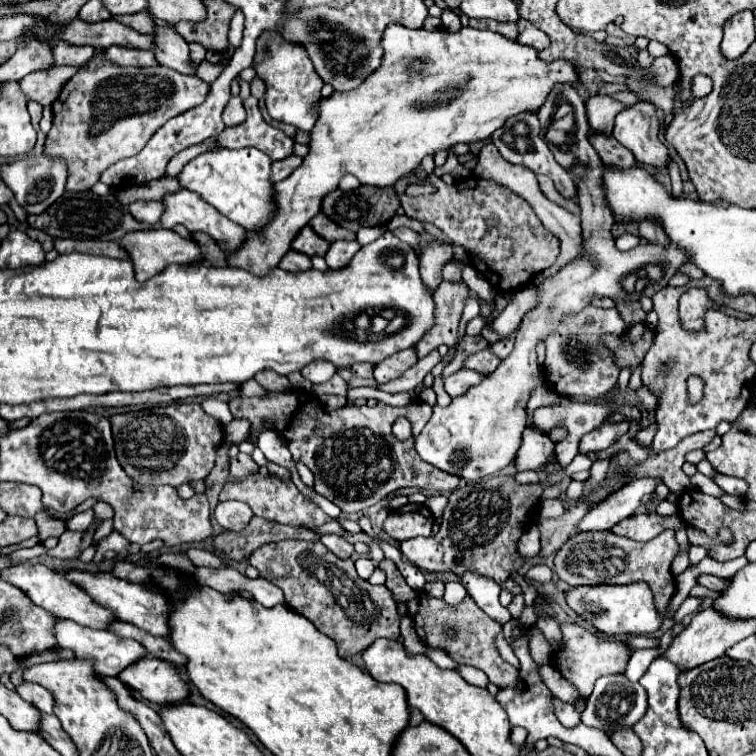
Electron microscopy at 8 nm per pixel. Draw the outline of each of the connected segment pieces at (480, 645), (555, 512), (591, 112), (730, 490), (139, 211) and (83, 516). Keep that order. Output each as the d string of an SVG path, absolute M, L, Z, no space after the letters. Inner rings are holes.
M385 558L385 570L387 574L387 582L385 586L391 590L395 602L401 602L407 606L407 616L415 622L415 632L421 638L421 642L429 648L435 650L443 650L447 652L457 664L469 664L475 666L479 670L483 670L489 678L489 682L493 682L499 688L507 688L517 684L517 668L513 668L511 664L507 664L497 648L495 648L495 636L501 632L501 626L495 624L495 620L491 620L477 604L475 600L471 600L469 596L465 596L465 600L457 606L449 606L443 598L433 598L429 596L425 590L413 590L405 578L399 574L397 566L393 564L393 560ZM447 626L453 626L457 630L457 638L455 640L447 640L447 636L443 634L443 630Z
M543 500L543 502L541 502L539 514L541 514L543 518L557 518L557 516L561 516L563 512L565 512L565 506L563 506L561 500Z
M599 94L599 96L589 98L587 100L587 118L589 118L591 128L605 136L611 136L613 126L615 126L615 116L619 112L623 112L623 108L627 108L627 106L617 102L611 96Z
M715 472L713 476L713 482L725 490L727 494L733 494L737 498L745 498L745 492L747 492L747 482L741 480L741 478L733 478L733 476L723 476L719 472Z
M133 202L129 204L129 212L141 220L141 222L147 222L147 224L157 224L161 214L163 214L163 204L161 202Z
M87 510L87 512L75 514L73 518L69 518L67 520L67 528L73 530L73 532L85 532L91 522L93 522L93 510Z

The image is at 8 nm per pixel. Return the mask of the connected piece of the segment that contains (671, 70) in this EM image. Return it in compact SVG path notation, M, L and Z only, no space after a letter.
M663 56L663 58L655 58L655 62L651 66L651 74L657 76L655 82L659 86L669 86L673 80L679 78L679 68L677 68L673 56Z

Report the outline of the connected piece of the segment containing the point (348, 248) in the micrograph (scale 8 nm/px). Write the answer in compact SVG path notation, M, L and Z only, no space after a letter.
M337 240L337 242L331 244L325 260L327 260L327 264L329 264L331 270L345 268L345 266L351 262L351 258L355 256L355 252L359 252L359 248L361 248L361 246L359 246L355 240L353 240L353 242Z

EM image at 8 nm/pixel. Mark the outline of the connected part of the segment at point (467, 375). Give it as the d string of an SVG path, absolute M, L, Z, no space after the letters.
M461 368L457 372L453 372L451 376L445 378L445 392L455 398L455 396L461 396L467 392L467 388L479 384L483 380L483 376L475 370L467 370L467 368Z

